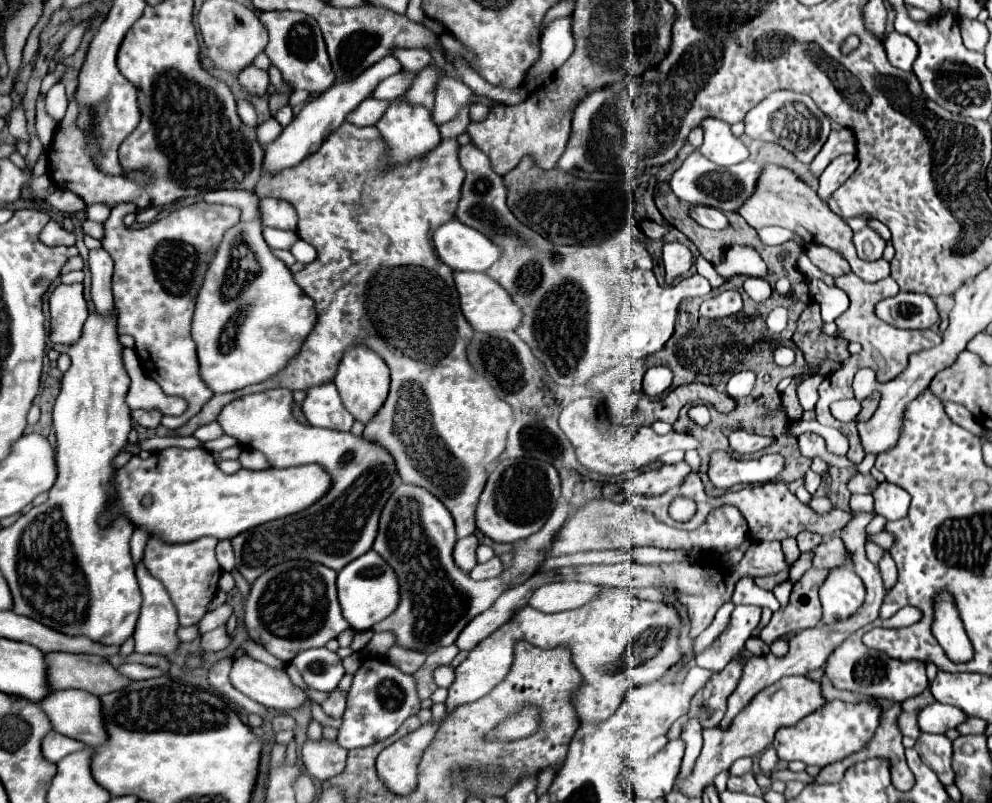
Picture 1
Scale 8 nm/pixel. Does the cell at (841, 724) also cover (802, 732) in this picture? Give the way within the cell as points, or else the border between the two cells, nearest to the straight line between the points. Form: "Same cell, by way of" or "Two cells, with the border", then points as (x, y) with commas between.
Same cell, by way of (822, 735)

